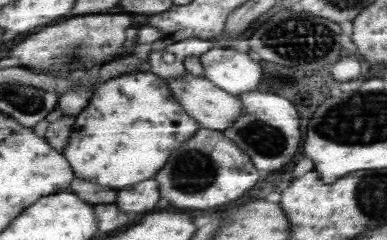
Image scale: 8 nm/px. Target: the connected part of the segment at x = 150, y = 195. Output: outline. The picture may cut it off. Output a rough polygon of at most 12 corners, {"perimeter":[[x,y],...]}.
{"perimeter":[[158,182],[118,190],[118,208],[150,212],[160,200]]}

